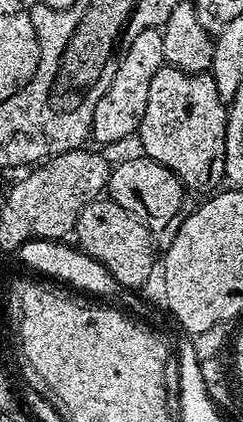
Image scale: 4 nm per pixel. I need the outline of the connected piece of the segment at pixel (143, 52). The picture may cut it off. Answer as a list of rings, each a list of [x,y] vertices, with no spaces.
[[[150,28],[139,32],[135,40],[125,49],[121,55],[121,63],[115,72],[115,80],[111,80],[111,88],[99,96],[99,104],[95,104],[95,116],[91,131],[92,141],[97,142],[121,142],[138,133],[141,129],[143,112],[147,112],[147,96],[151,93],[151,79],[155,72],[166,65],[163,56],[163,36],[160,29]]]

